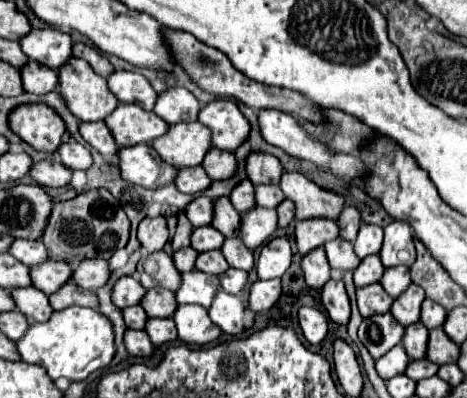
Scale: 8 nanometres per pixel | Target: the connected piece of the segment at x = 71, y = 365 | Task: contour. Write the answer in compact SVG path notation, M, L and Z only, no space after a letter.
M82 306L54 310L48 322L32 322L28 332L16 340L16 350L24 362L44 366L52 380L64 376L72 382L84 380L90 372L108 366L116 352L110 320L98 310Z

